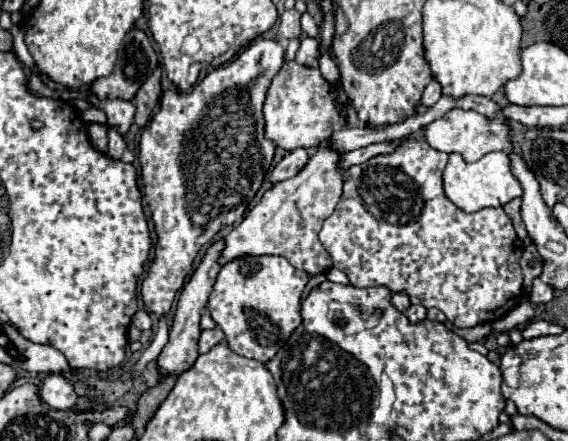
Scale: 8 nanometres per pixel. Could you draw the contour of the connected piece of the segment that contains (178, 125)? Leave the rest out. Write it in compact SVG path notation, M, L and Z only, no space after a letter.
M256 39L232 63L210 71L194 85L192 91L166 89L160 95L160 107L142 131L138 143L144 199L152 211L152 223L156 231L154 263L148 271L148 277L142 281L142 299L154 317L170 311L172 301L182 289L200 247L210 243L222 227L242 221L248 203L260 189L276 149L276 145L264 135L262 105L266 99L266 89L282 65L282 45L274 39Z

